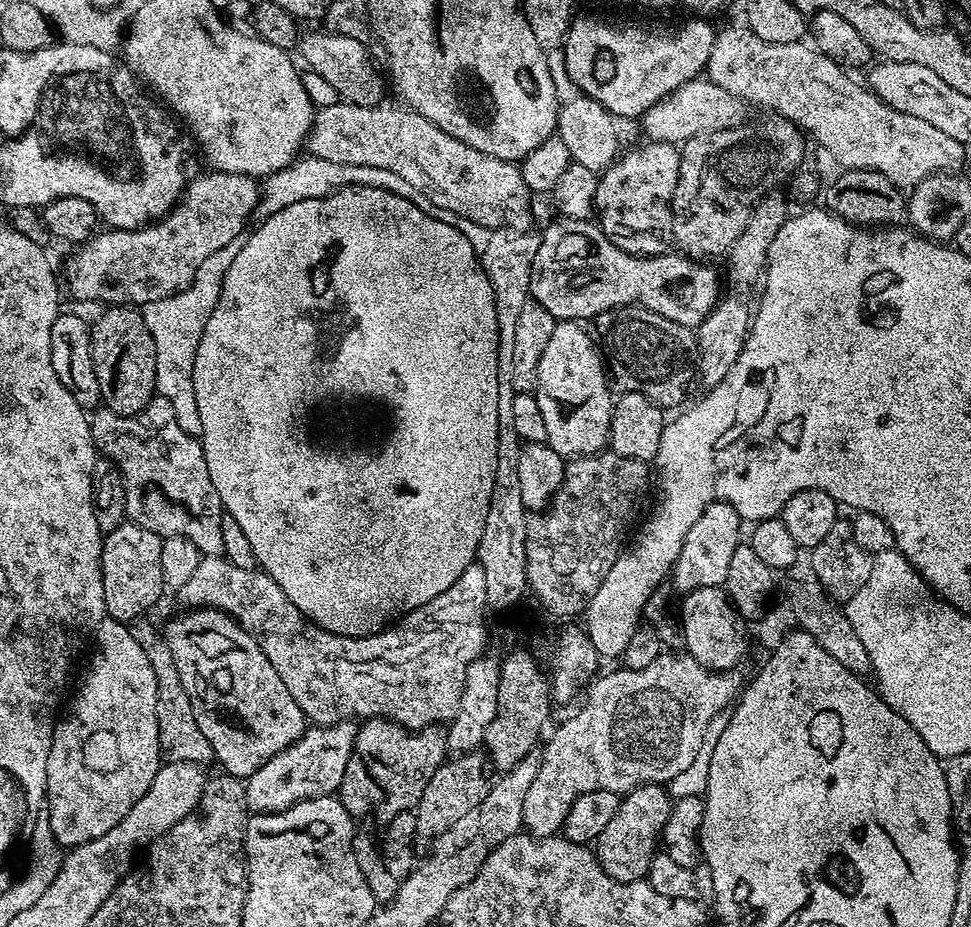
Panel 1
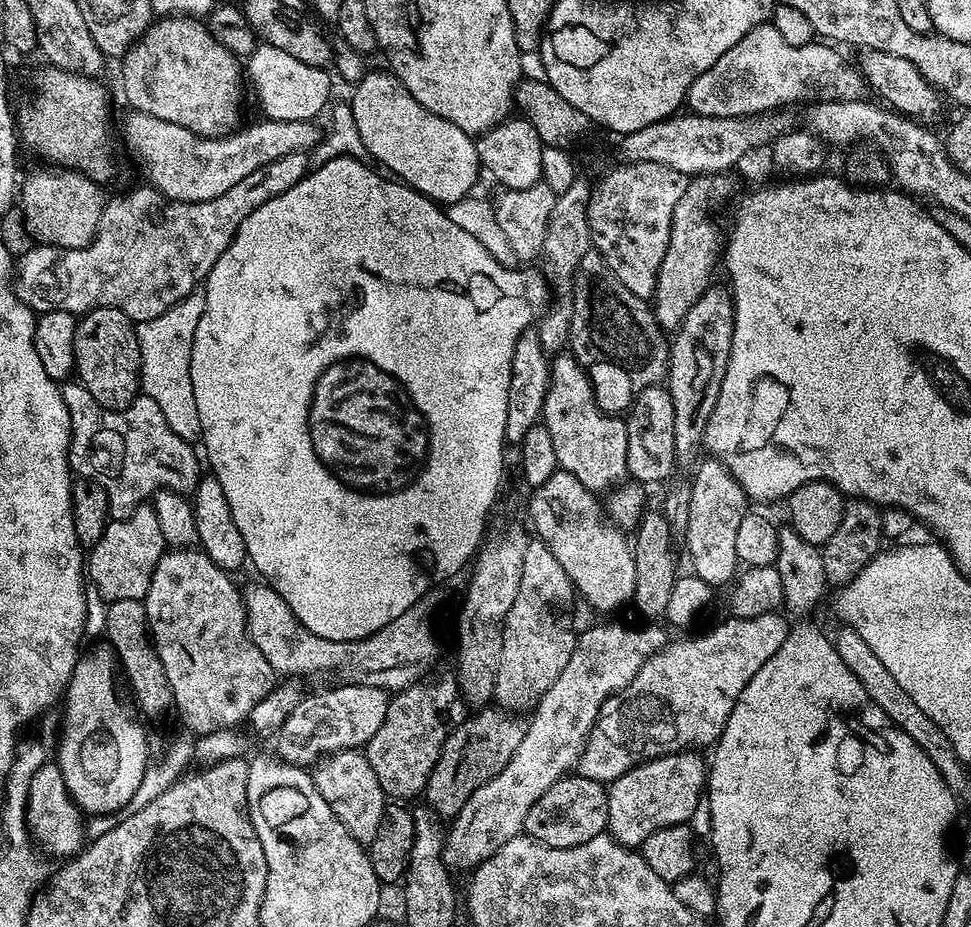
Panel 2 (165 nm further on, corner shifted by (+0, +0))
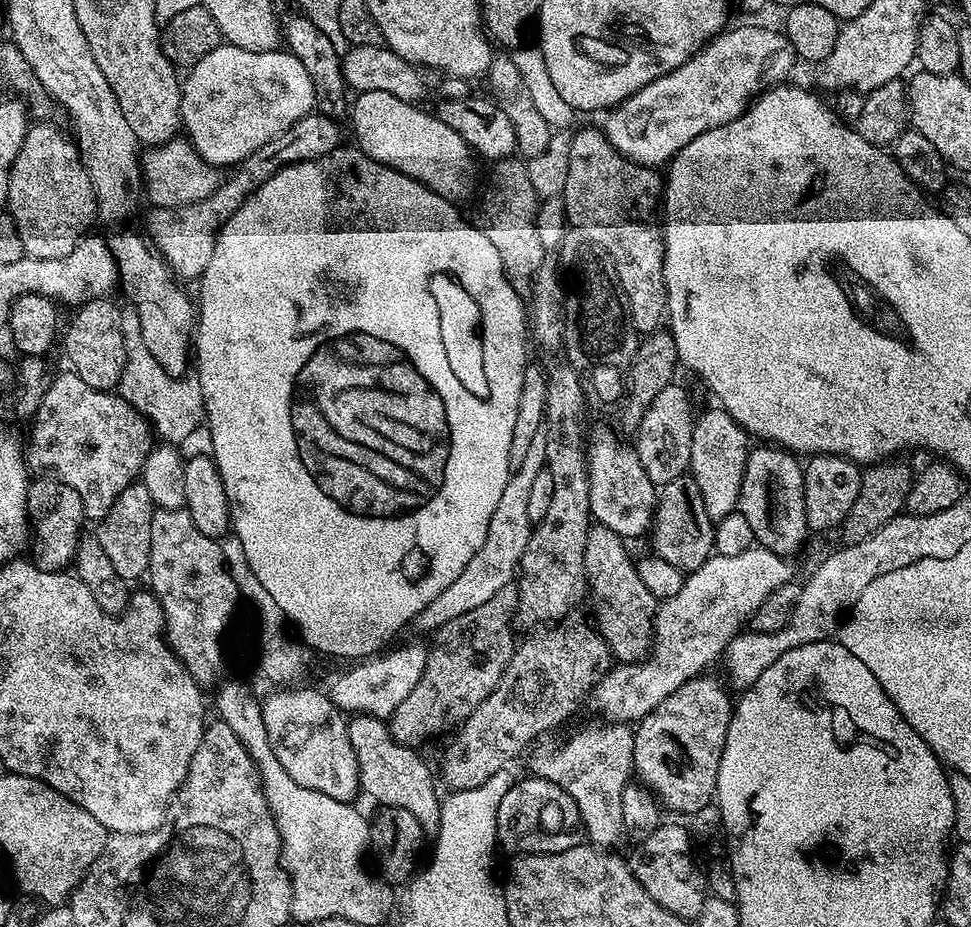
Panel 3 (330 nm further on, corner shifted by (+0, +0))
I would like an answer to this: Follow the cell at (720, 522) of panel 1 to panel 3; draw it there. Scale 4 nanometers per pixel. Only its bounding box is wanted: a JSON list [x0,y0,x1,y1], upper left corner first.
[690,406,750,522]

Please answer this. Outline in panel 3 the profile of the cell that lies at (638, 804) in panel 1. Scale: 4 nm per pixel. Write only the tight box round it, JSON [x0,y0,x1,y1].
[632,675,734,814]

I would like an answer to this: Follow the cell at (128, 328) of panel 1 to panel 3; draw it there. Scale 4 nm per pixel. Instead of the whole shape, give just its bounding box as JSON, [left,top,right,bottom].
[63,298,126,392]

